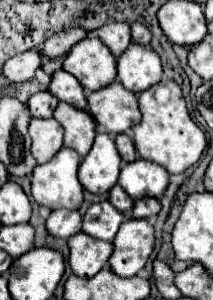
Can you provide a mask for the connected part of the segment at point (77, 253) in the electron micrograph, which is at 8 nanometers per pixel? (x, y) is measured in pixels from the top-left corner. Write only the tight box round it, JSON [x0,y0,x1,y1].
[69,232,113,278]

